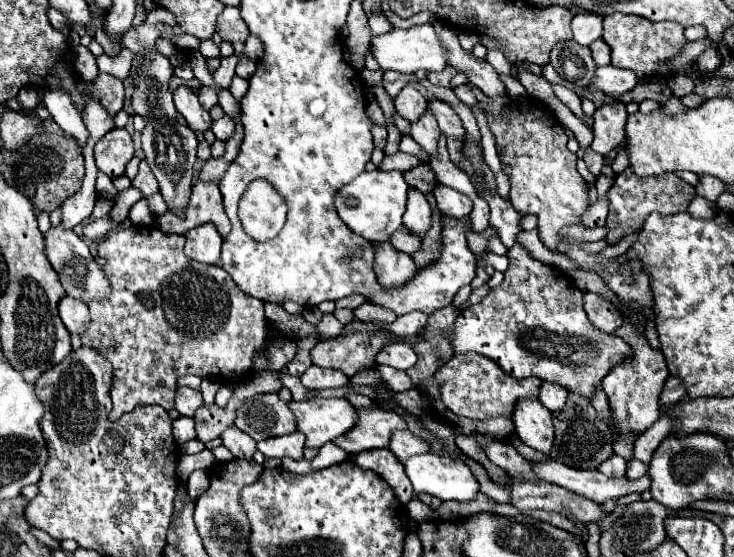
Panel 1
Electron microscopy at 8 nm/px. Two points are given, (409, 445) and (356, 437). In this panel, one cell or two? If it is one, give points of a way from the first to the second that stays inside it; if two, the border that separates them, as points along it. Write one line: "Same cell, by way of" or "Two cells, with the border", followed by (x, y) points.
Two cells, with the border (389, 449), (391, 436), (396, 431), (403, 431), (408, 429)

